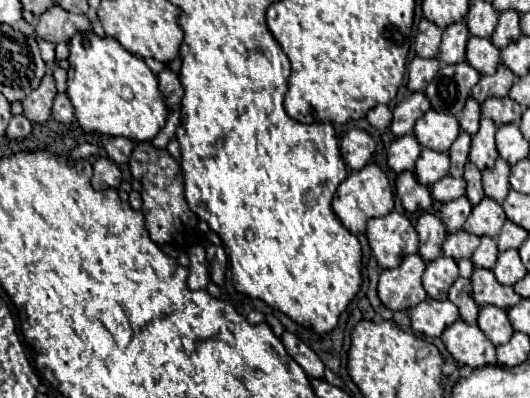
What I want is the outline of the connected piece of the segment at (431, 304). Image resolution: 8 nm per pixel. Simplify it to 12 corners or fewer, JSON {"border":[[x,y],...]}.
{"border":[[427,298],[411,312],[411,326],[425,336],[459,318],[451,300]]}

